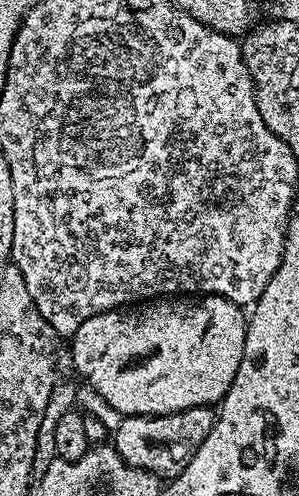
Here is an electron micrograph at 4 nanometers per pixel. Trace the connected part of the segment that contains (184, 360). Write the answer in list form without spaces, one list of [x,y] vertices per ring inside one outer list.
[[[218,294],[162,296],[108,310],[91,316],[91,320],[83,320],[71,336],[73,369],[111,408],[124,416],[174,414],[196,406],[212,407],[224,398],[231,388],[231,380],[235,380],[235,372],[239,372],[246,321],[247,314],[242,307]]]

